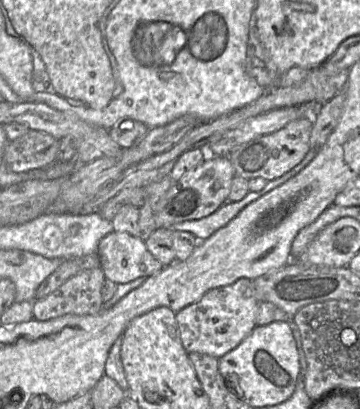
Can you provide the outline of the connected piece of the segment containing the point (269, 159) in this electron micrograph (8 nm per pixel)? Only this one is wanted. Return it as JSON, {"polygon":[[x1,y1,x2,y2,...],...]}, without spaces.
{"polygon":[[311,113,293,120,276,132,254,138,233,148,225,156,233,167,234,176,247,180,264,178,267,181,271,181,293,169,311,149,310,134,314,114]]}

